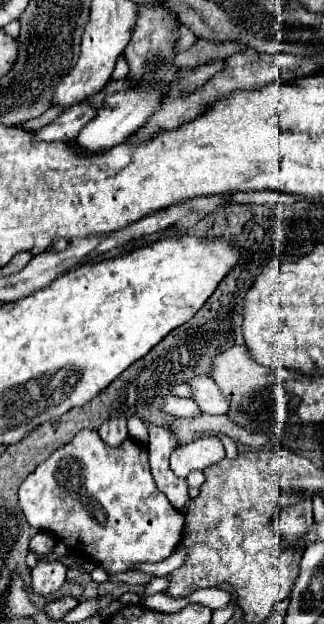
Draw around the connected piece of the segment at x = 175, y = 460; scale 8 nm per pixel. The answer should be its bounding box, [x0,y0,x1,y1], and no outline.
[171,438,225,478]

